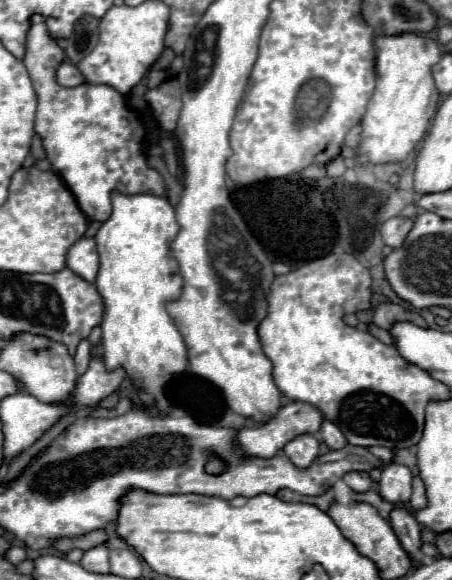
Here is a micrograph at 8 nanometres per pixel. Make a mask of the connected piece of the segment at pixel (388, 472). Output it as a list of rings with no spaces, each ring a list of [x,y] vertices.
[[[389,464],[381,472],[377,492],[387,502],[409,502],[411,498],[411,470],[403,464]]]

